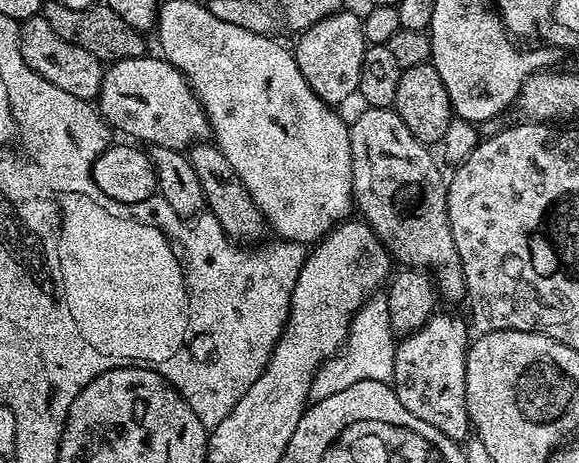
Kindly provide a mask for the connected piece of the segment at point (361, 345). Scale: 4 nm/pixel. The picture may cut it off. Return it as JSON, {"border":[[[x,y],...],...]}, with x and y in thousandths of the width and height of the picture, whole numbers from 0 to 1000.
{"border":[[[663,637],[636,641],[623,659],[622,672],[610,683],[610,695],[603,702],[603,721],[589,760],[547,795],[547,808],[541,812],[541,825],[534,838],[535,860],[541,866],[556,866],[565,862],[565,853],[579,853],[579,844],[592,844],[598,836],[606,836],[606,827],[677,825],[684,756],[686,737],[675,706],[675,680],[668,672],[668,646]]]}

